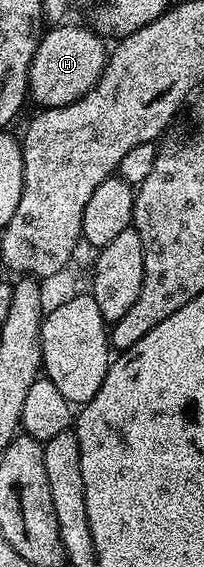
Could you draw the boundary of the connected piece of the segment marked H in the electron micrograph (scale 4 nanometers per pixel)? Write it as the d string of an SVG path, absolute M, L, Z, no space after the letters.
M54 25L52 28L46 29L40 35L35 48L35 56L31 60L31 68L29 69L29 94L32 101L34 98L38 102L38 107L66 106L75 100L79 100L88 90L92 90L97 85L101 73L105 71L107 46L101 35L88 25L85 25L86 27L69 25Z

